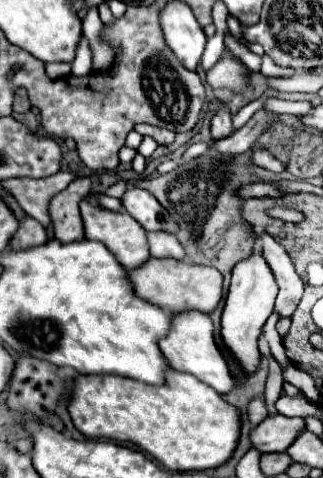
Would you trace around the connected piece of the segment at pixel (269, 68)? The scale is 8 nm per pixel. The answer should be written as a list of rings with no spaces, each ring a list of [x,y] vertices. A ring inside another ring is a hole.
[[[264,54],[264,56],[262,56],[262,68],[260,68],[260,72],[262,72],[264,76],[290,76],[290,74],[294,74],[294,72],[298,72],[298,70],[276,66],[276,64],[272,62],[272,58]]]

